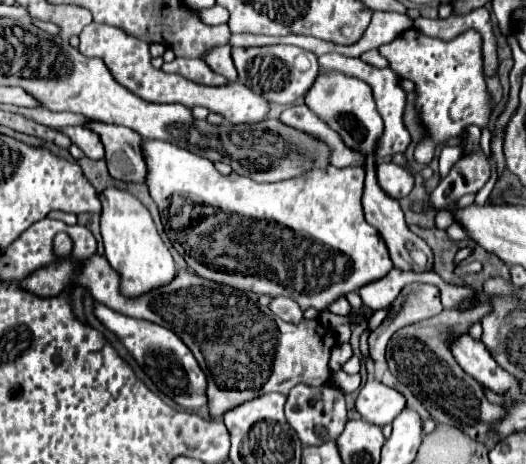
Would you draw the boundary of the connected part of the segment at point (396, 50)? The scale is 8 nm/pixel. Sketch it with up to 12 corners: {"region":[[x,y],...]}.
{"region":[[403,30],[379,48],[415,82],[429,138],[415,160],[465,126],[485,128],[493,96],[483,38]]}

